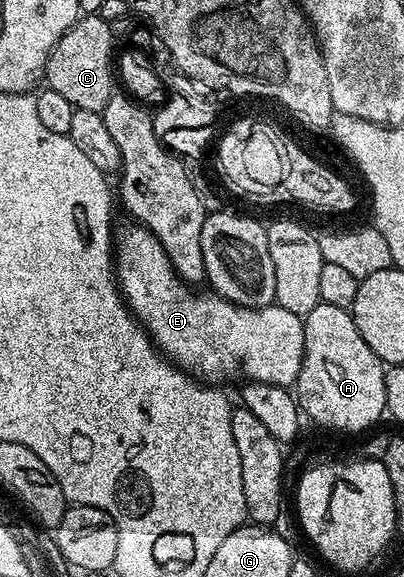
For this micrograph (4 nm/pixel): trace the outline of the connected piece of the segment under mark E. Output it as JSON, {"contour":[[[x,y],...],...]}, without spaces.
{"contour":[[[137,222],[127,223],[122,233],[117,233],[112,248],[114,271],[118,290],[135,320],[146,330],[155,349],[175,368],[202,382],[230,380],[233,376],[256,384],[271,384],[277,388],[289,389],[297,385],[300,366],[304,358],[304,320],[284,310],[279,304],[267,308],[249,308],[225,300],[213,290],[193,292],[191,285],[178,275],[174,263],[168,258],[164,246],[152,233]]]}

